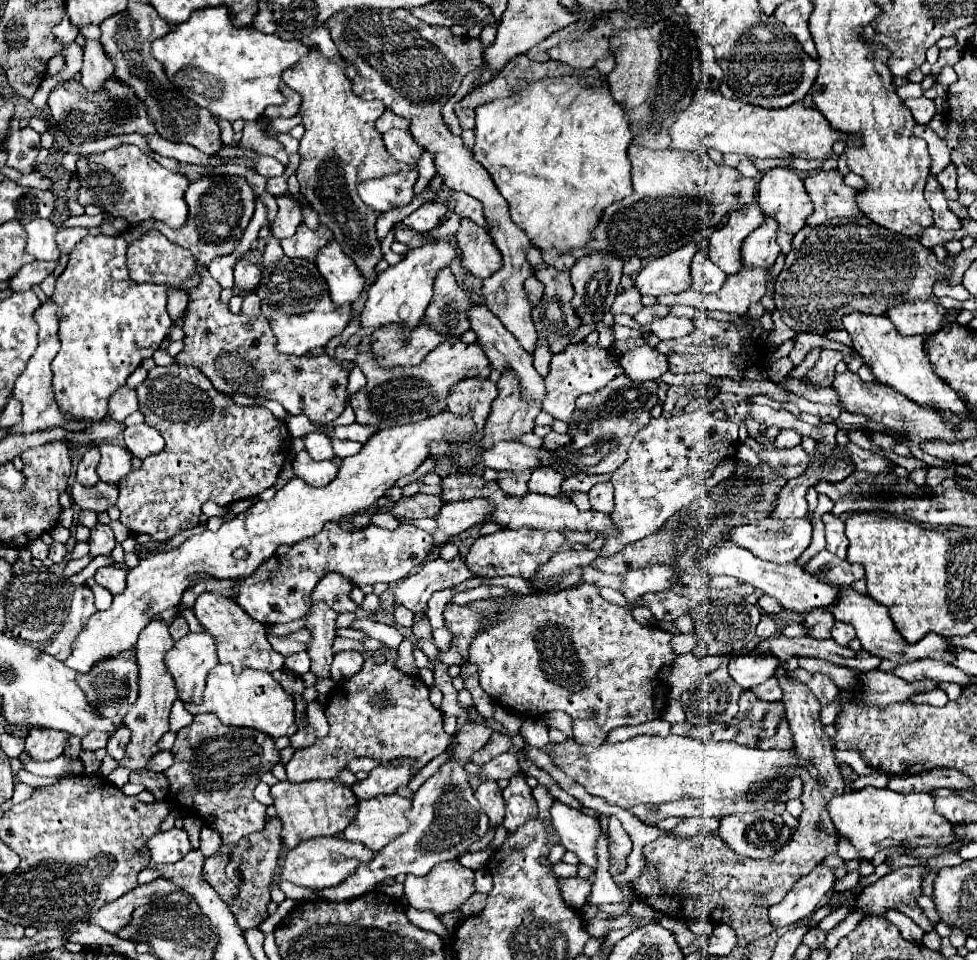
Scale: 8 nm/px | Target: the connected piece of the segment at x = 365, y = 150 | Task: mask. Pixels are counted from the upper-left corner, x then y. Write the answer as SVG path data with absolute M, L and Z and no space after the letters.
M311 46L309 54L283 72L283 82L303 98L299 114L303 116L305 134L299 146L301 162L297 168L301 192L319 214L319 222L333 232L343 252L353 258L363 276L373 278L375 264L381 258L381 246L375 236L379 214L375 210L351 210L351 204L357 200L357 184L387 174L417 171L418 167L393 160L383 148L375 122L385 106L377 100L361 100L353 92L353 82L345 74L345 60L341 60L341 56L325 58L317 46Z

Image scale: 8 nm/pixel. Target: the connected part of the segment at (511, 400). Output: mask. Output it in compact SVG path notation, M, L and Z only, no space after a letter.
M505 370L497 386L499 396L493 400L483 428L483 448L491 448L499 440L515 440L521 434L531 432L533 418L541 412L541 404L533 404L533 400L525 400L525 396L521 396L521 384L517 384L517 376L513 376L513 372Z

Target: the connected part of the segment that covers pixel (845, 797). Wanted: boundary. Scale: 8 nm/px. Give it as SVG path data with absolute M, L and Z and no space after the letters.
M865 786L863 790L857 790L857 792L843 792L841 796L833 796L827 804L827 812L829 812L837 832L841 836L845 836L855 846L855 850L859 852L859 856L863 860L873 860L873 856L879 850L891 848L897 844L911 844L911 846L945 844L947 846L955 840L949 820L943 820L943 816L937 816L937 812L933 808L933 796L931 794L897 794L889 788Z

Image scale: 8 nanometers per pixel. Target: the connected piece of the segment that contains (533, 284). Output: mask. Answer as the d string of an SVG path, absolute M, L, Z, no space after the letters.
M535 276L525 280L525 290L527 290L529 298L531 298L531 304L539 304L539 300L543 296L543 284Z

